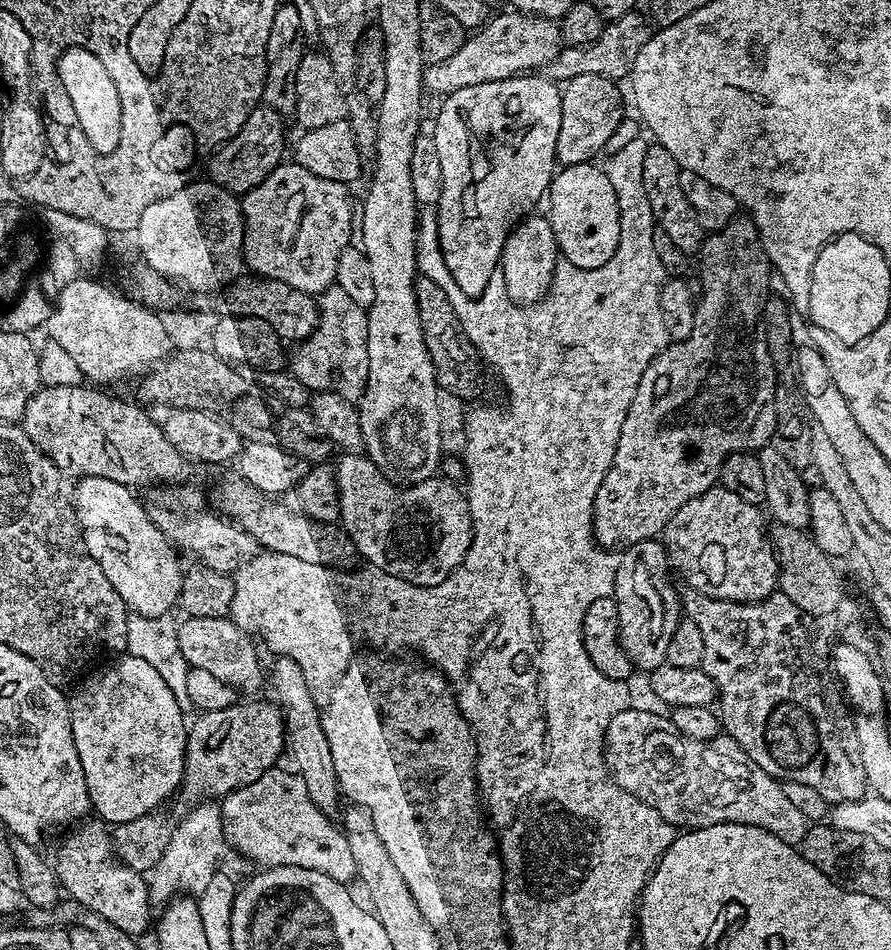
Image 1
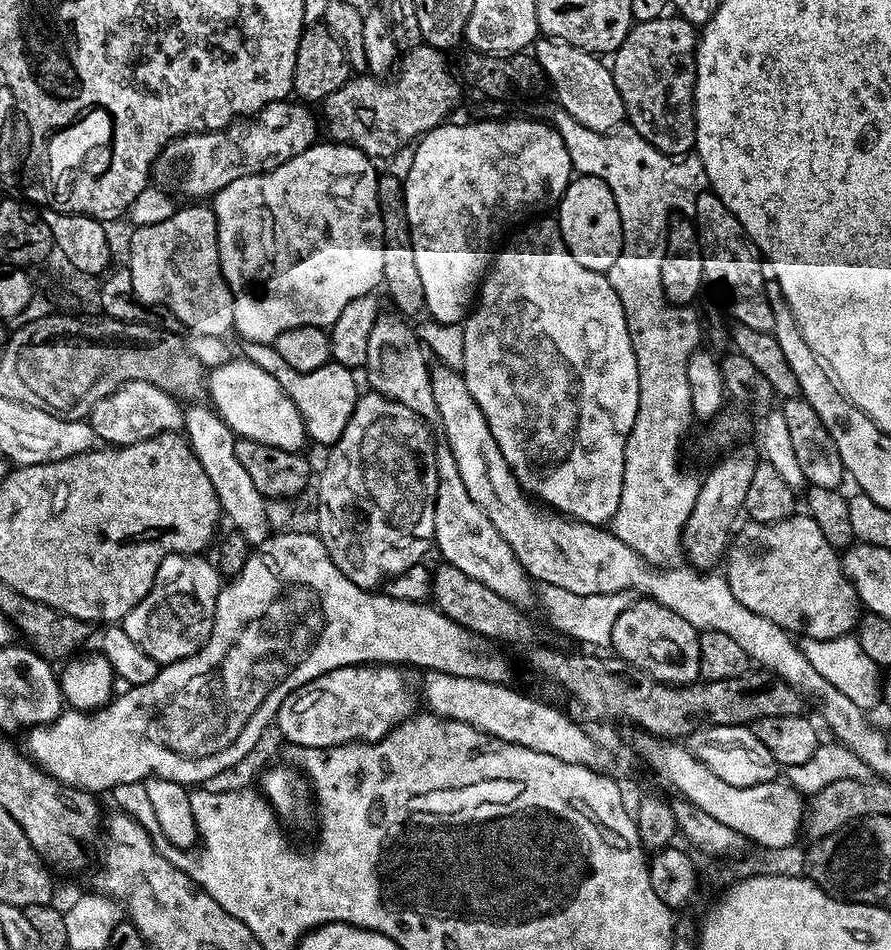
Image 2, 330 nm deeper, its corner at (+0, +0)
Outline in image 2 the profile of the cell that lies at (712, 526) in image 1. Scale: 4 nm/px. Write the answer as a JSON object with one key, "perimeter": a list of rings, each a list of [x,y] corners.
{"perimeter":[[[793,514],[773,524],[745,525],[727,549],[726,579],[734,598],[746,610],[770,618],[789,634],[810,640],[833,640],[857,627],[862,615],[858,594],[844,572],[841,553],[826,542],[812,516]]]}

